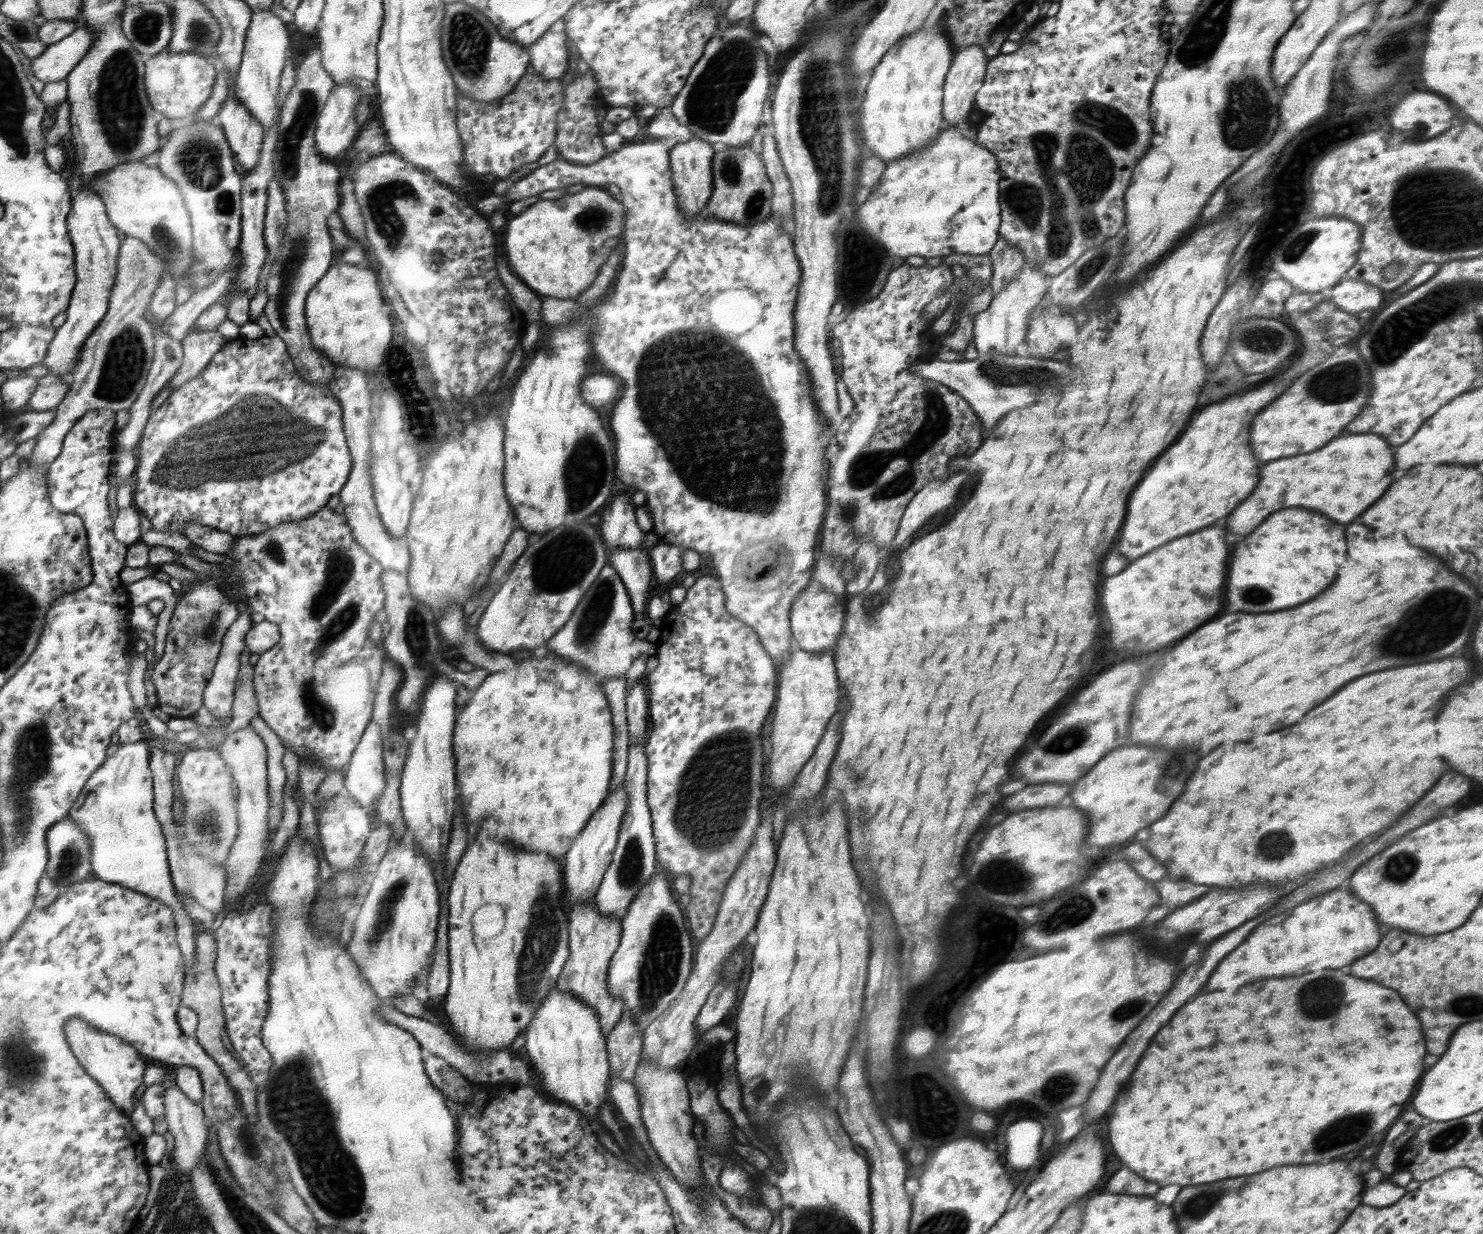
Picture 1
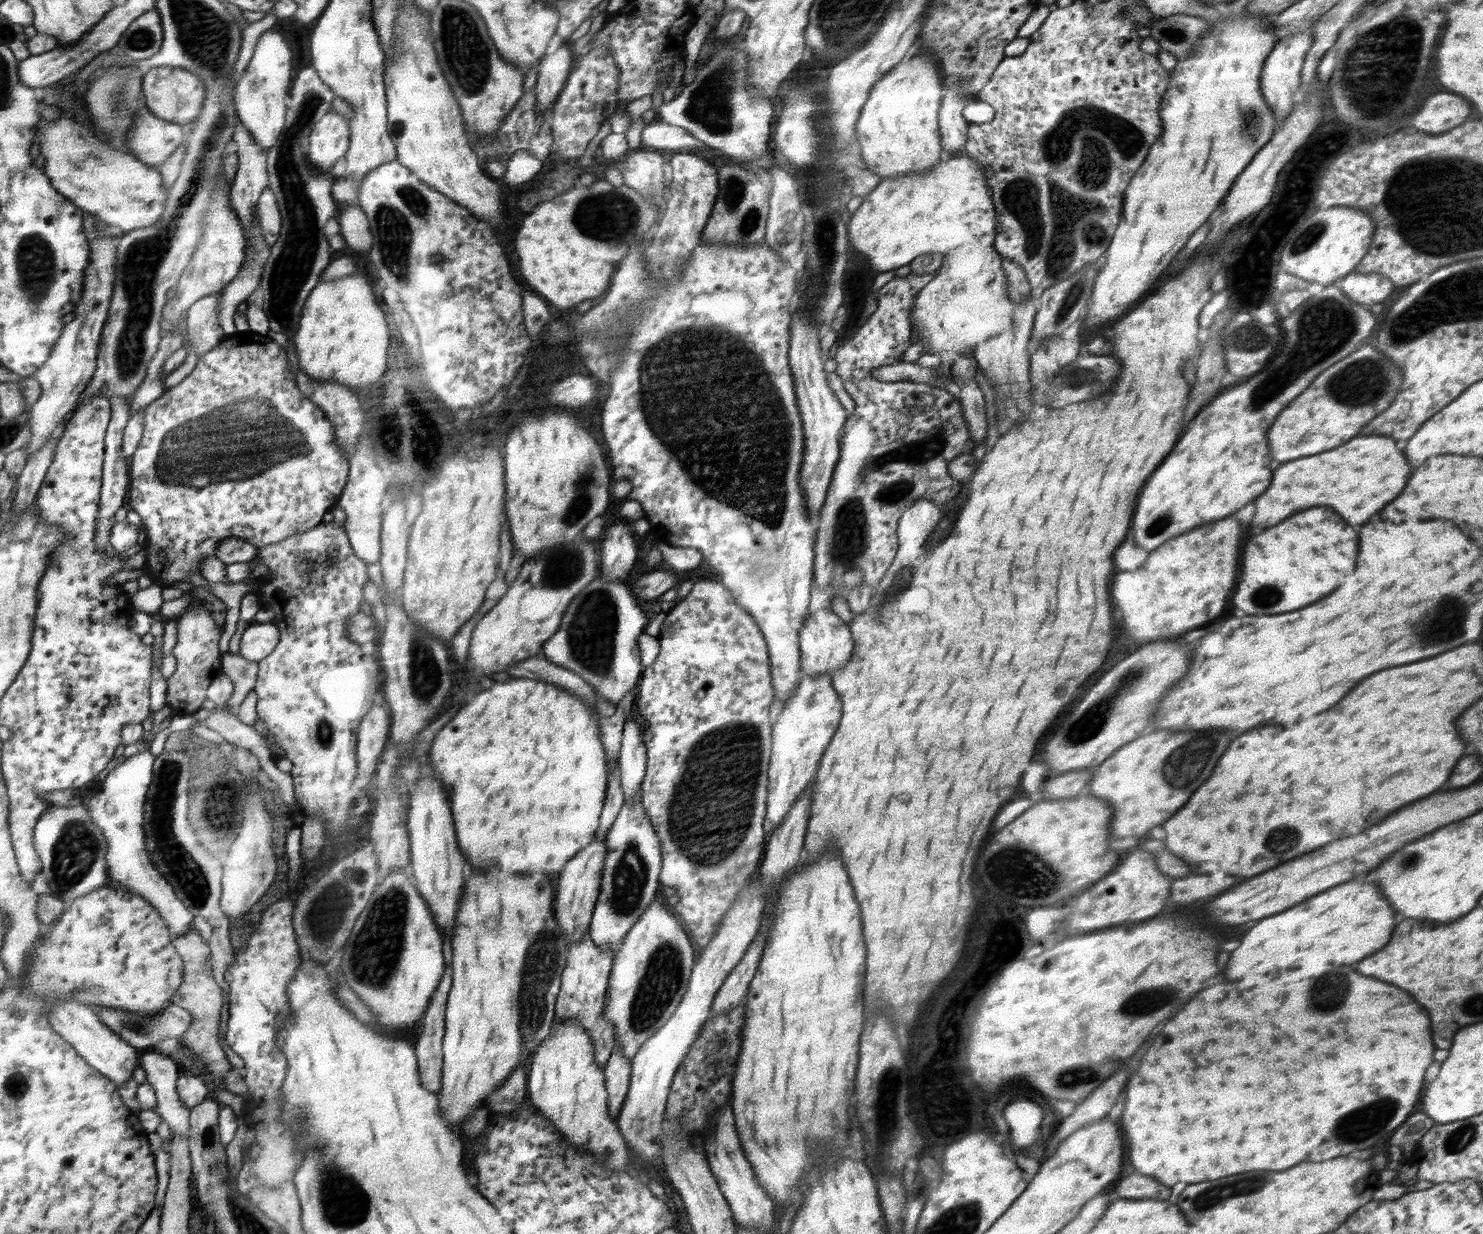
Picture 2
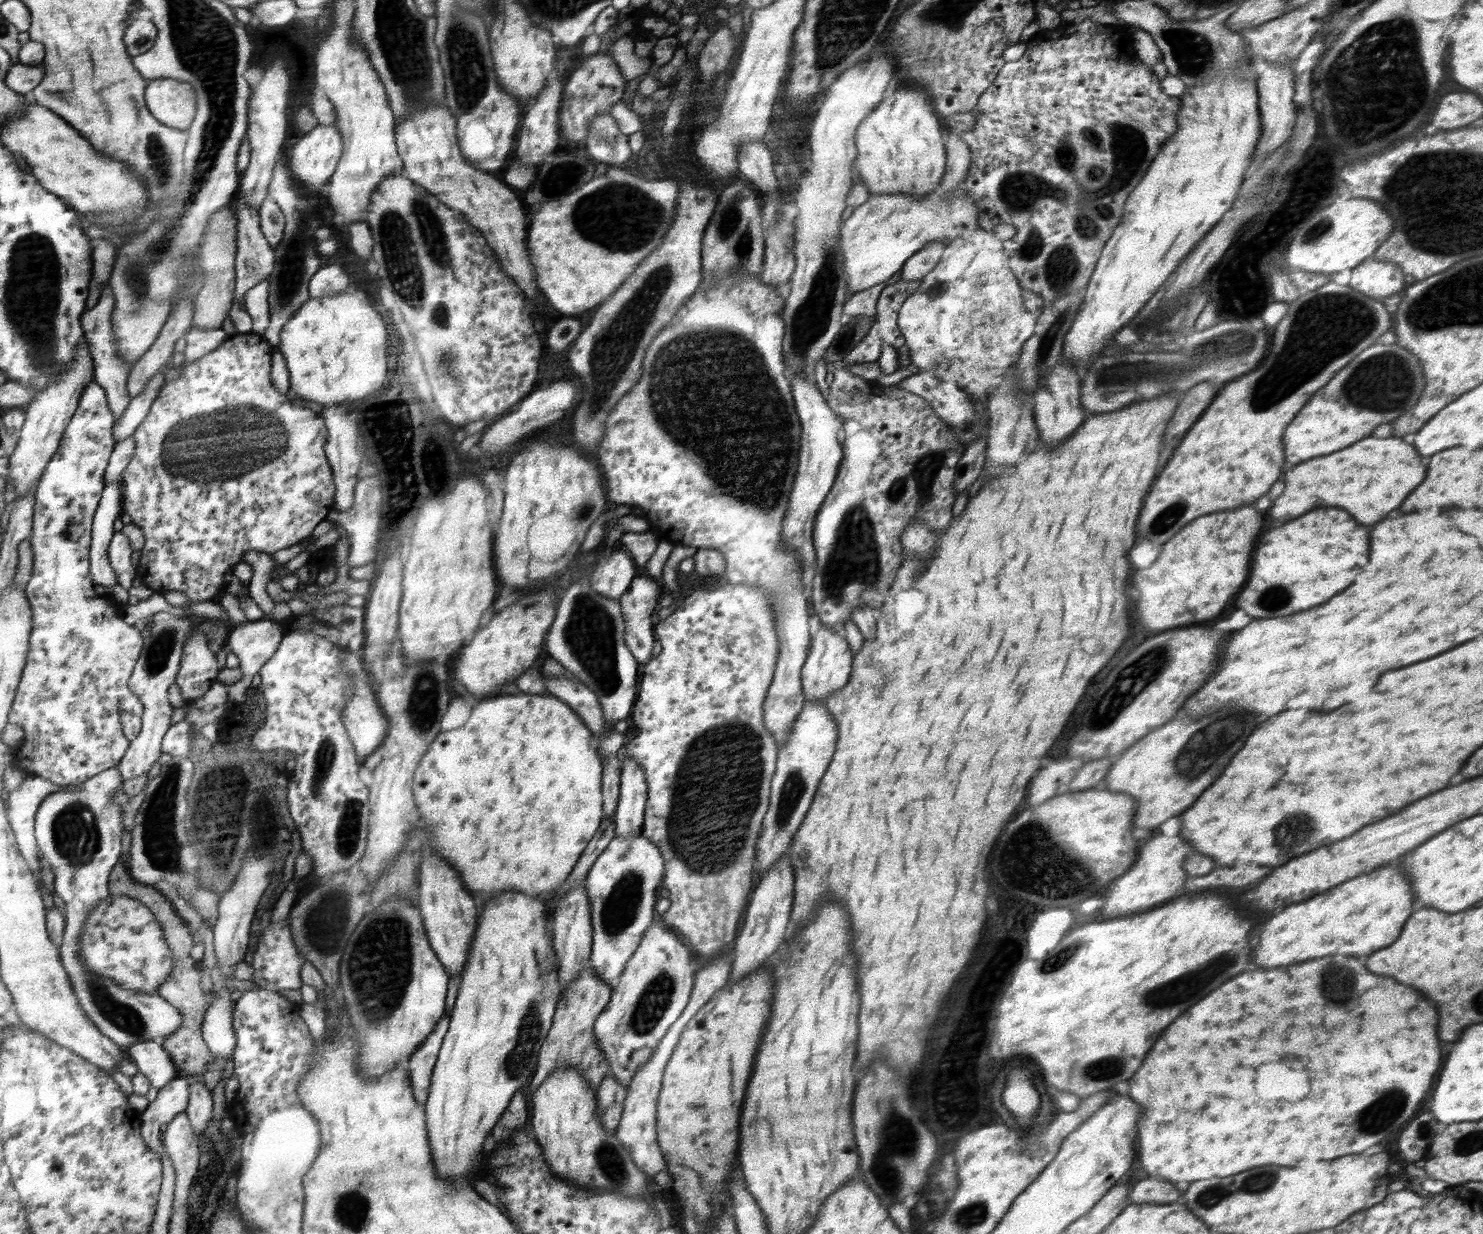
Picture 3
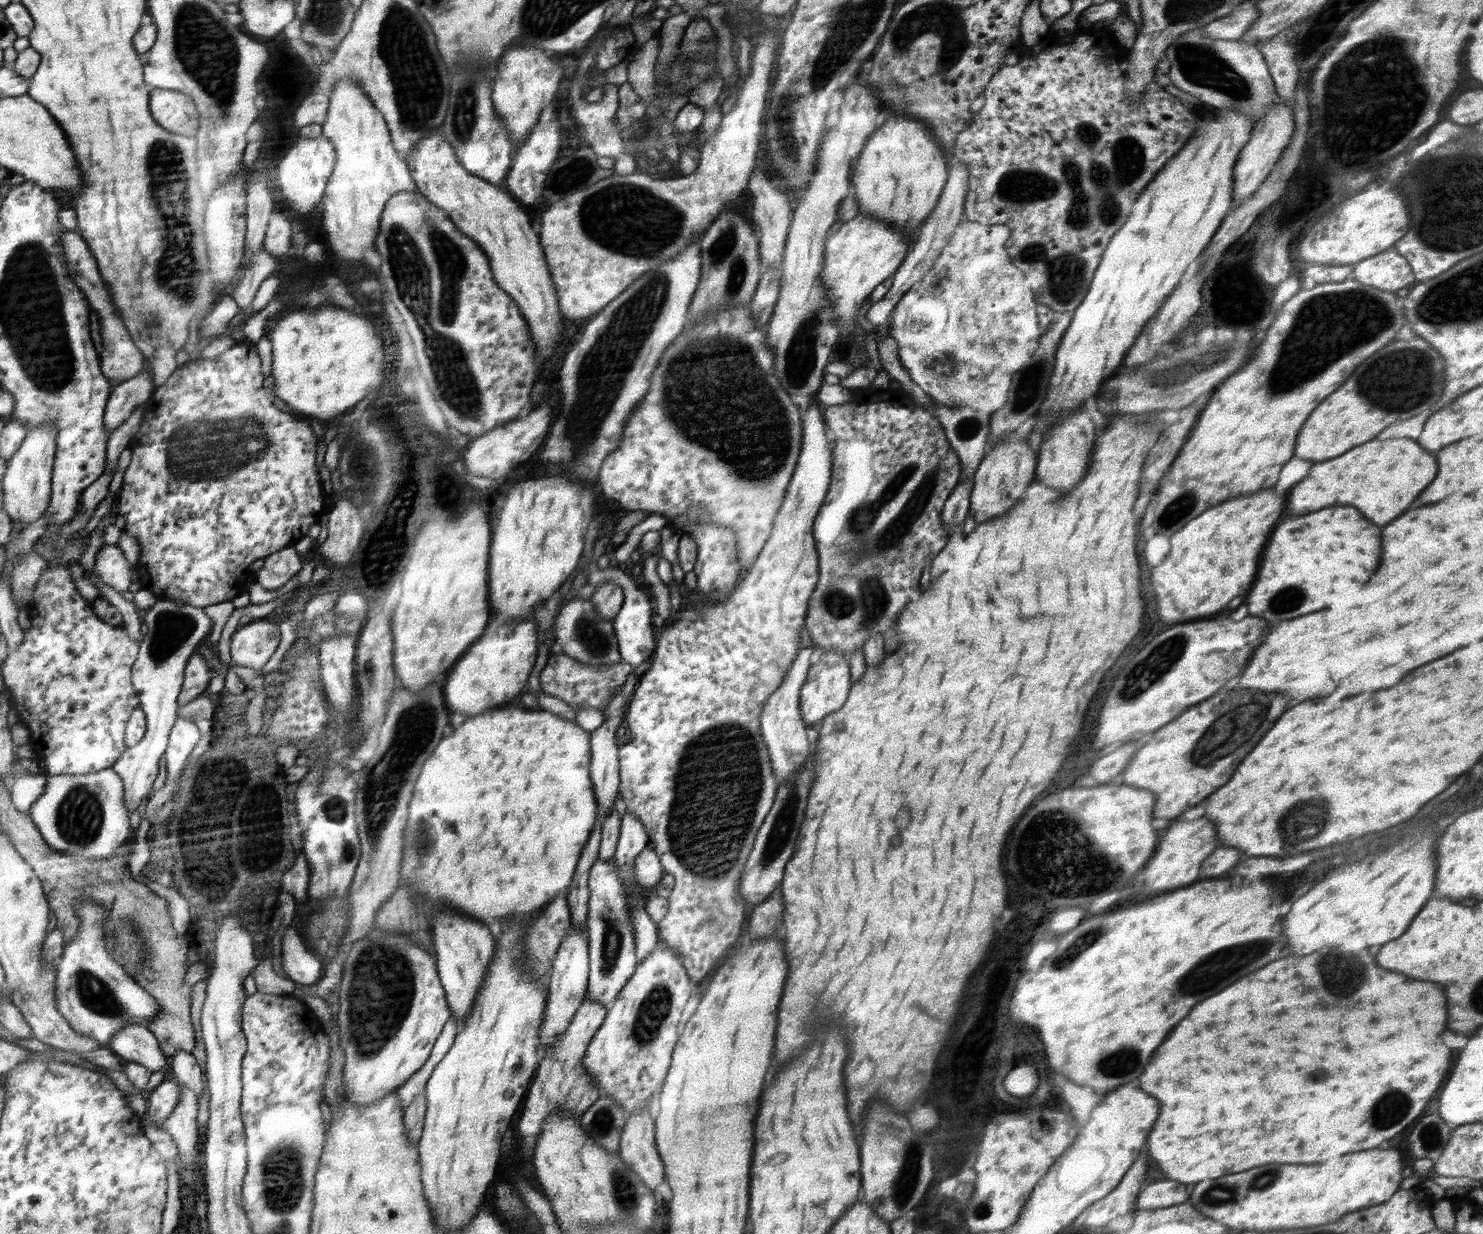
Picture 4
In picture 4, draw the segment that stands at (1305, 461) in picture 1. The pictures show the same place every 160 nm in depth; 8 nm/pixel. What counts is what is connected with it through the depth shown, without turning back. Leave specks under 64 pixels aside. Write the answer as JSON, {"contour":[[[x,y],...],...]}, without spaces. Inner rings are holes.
{"contour":[[[1412,438],[1364,442],[1338,458],[1312,466],[1310,474],[1292,488],[1286,512],[1288,518],[1296,518],[1320,508],[1350,504],[1374,524],[1388,524],[1408,510],[1418,494],[1432,482],[1436,472],[1436,458]]]}

